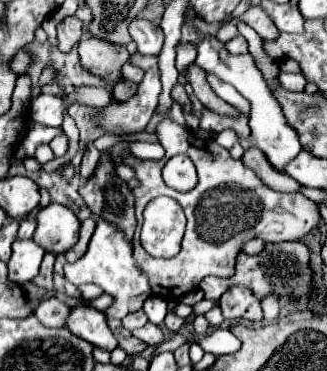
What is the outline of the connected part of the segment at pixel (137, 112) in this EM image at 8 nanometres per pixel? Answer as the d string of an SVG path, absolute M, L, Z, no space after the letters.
M131 56L131 62L145 70L145 76L139 84L137 94L121 104L113 104L99 114L99 122L113 130L115 134L133 134L141 132L147 122L151 120L157 100L161 94L161 72L159 72L159 58L151 56L149 60L141 60L141 56Z

